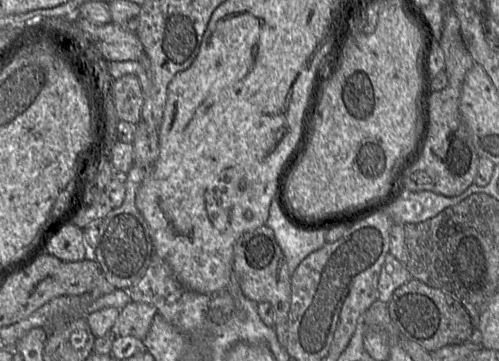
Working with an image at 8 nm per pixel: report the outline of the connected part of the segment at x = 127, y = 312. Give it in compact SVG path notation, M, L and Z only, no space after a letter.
M130 302L120 311L111 332L116 337L133 336L143 340L157 313L152 304Z

